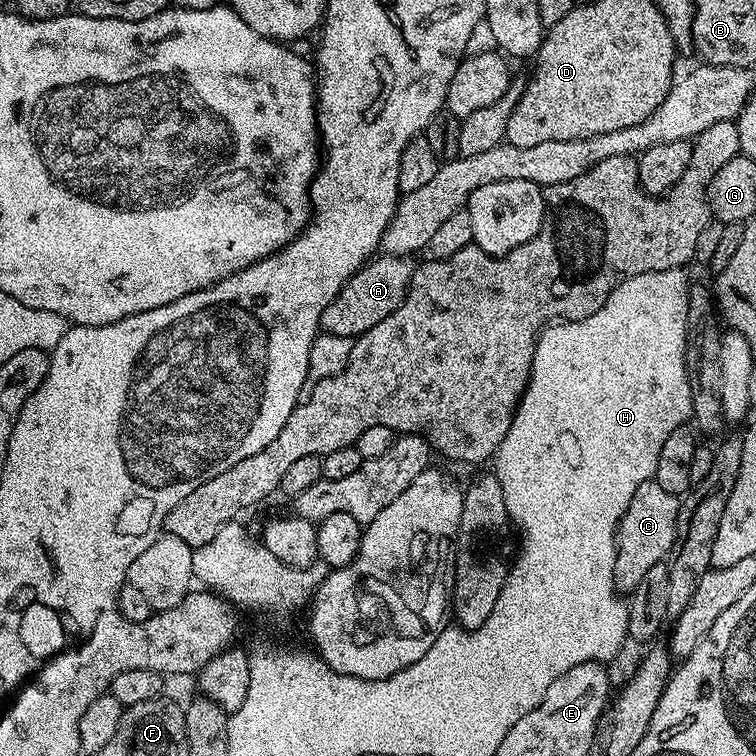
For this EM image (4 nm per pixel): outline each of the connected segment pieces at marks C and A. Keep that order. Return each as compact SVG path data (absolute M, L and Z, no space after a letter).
M655 478L638 486L634 498L630 498L630 506L626 506L626 514L620 520L620 529L616 531L617 589L635 590L646 570L667 557L676 537L680 502L681 497L662 490Z
M383 254L369 260L348 279L347 286L341 290L338 298L334 298L334 302L322 312L321 329L329 336L355 338L370 330L370 326L378 326L382 318L394 314L394 310L402 306L414 271L412 262L407 256Z

